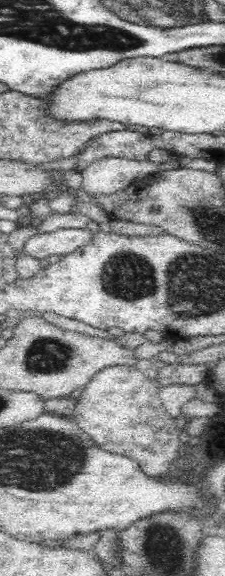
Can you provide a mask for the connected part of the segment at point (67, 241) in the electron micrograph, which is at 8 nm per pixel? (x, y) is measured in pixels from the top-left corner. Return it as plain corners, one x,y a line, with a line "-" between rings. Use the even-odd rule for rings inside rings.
62,228
56,232
38,233
27,238
19,256
29,255
36,259
46,259
52,254
58,254
63,257
90,240
92,240
92,233
87,229

